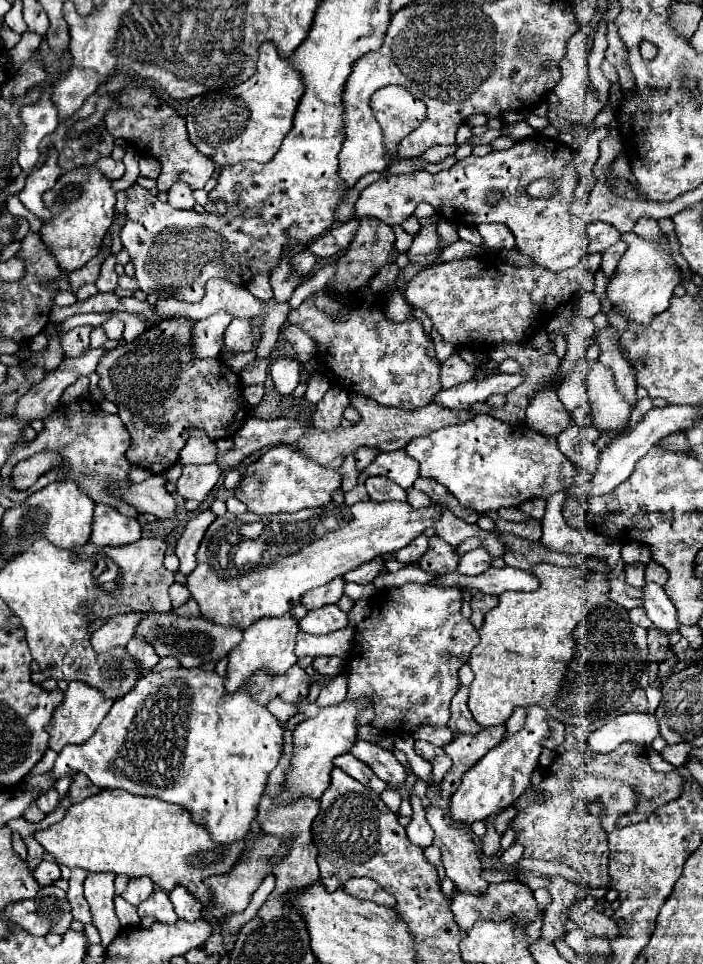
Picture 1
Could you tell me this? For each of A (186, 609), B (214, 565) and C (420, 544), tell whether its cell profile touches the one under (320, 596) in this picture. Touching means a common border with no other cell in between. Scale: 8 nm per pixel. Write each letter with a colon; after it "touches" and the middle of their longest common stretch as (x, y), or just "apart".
A: apart
B: touches (319, 585)
C: apart

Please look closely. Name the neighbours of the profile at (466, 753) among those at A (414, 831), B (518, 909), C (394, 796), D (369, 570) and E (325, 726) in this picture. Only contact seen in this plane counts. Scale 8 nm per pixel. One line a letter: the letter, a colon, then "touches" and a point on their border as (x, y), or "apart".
A: apart
B: apart
C: apart
D: apart
E: apart

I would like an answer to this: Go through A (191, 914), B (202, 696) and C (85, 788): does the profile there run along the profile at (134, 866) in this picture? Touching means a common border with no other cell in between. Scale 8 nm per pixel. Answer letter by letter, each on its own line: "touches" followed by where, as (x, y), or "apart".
A: touches (190, 892)
B: touches (177, 805)
C: touches (86, 797)

